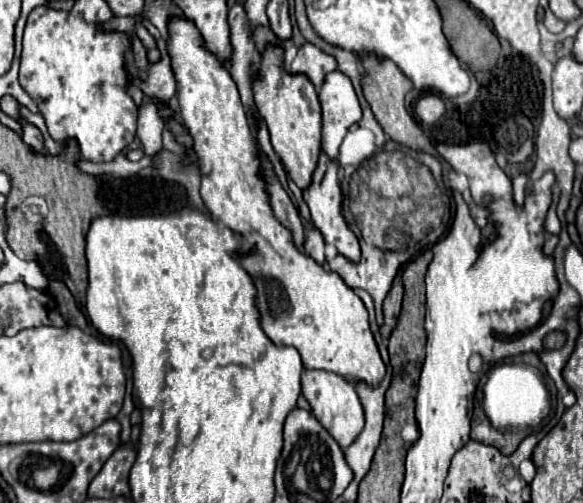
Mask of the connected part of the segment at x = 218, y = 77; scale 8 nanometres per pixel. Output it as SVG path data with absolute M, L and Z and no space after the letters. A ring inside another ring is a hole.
M168 17L168 55L172 61L172 71L176 77L176 93L180 103L182 123L192 137L192 149L198 159L198 169L202 175L200 195L206 203L206 209L212 211L214 219L220 219L232 231L248 235L256 243L254 255L242 259L244 269L252 275L258 289L258 307L262 313L264 333L278 345L296 347L306 369L324 369L346 379L354 381L364 379L366 383L380 383L386 374L386 364L378 353L378 345L372 337L368 325L368 313L362 299L340 279L340 275L326 271L312 257L298 251L288 235L286 227L280 227L272 219L272 209L268 207L268 193L264 191L264 181L260 179L260 163L256 163L256 139L252 139L252 127L248 127L248 115L240 101L236 83L230 77L230 71L224 67L224 61L204 47L204 39L192 19L186 17Z

